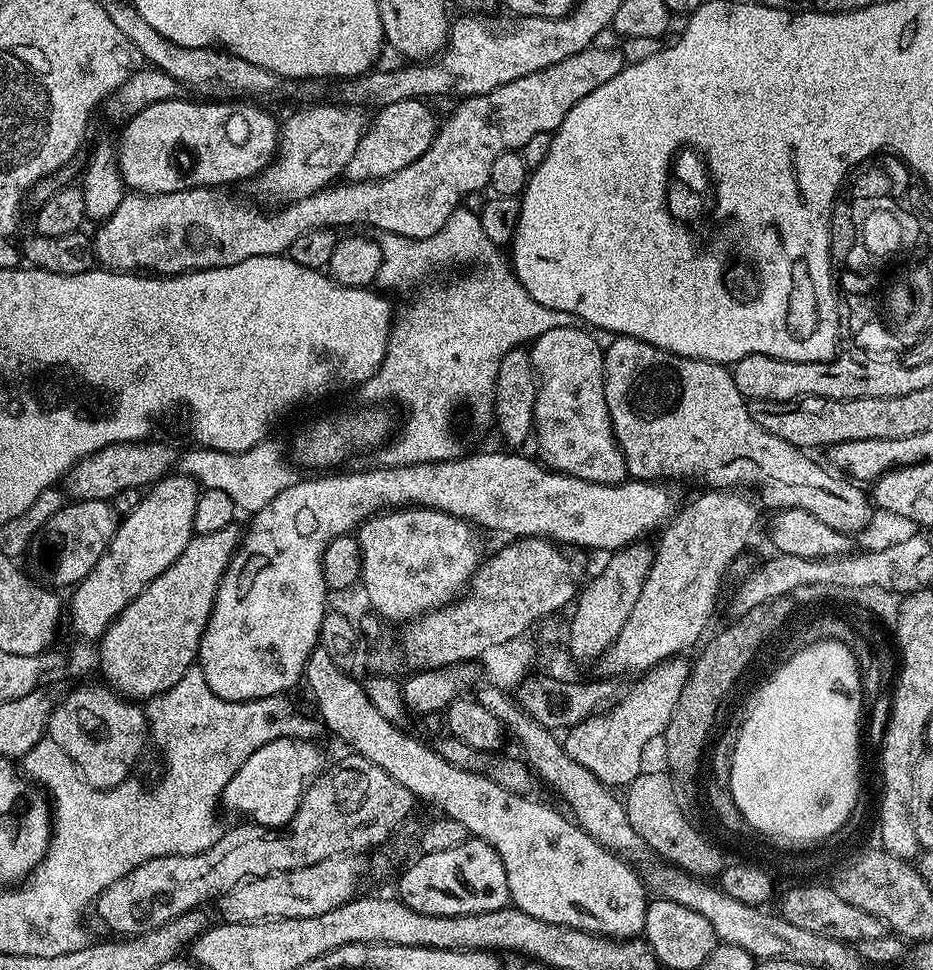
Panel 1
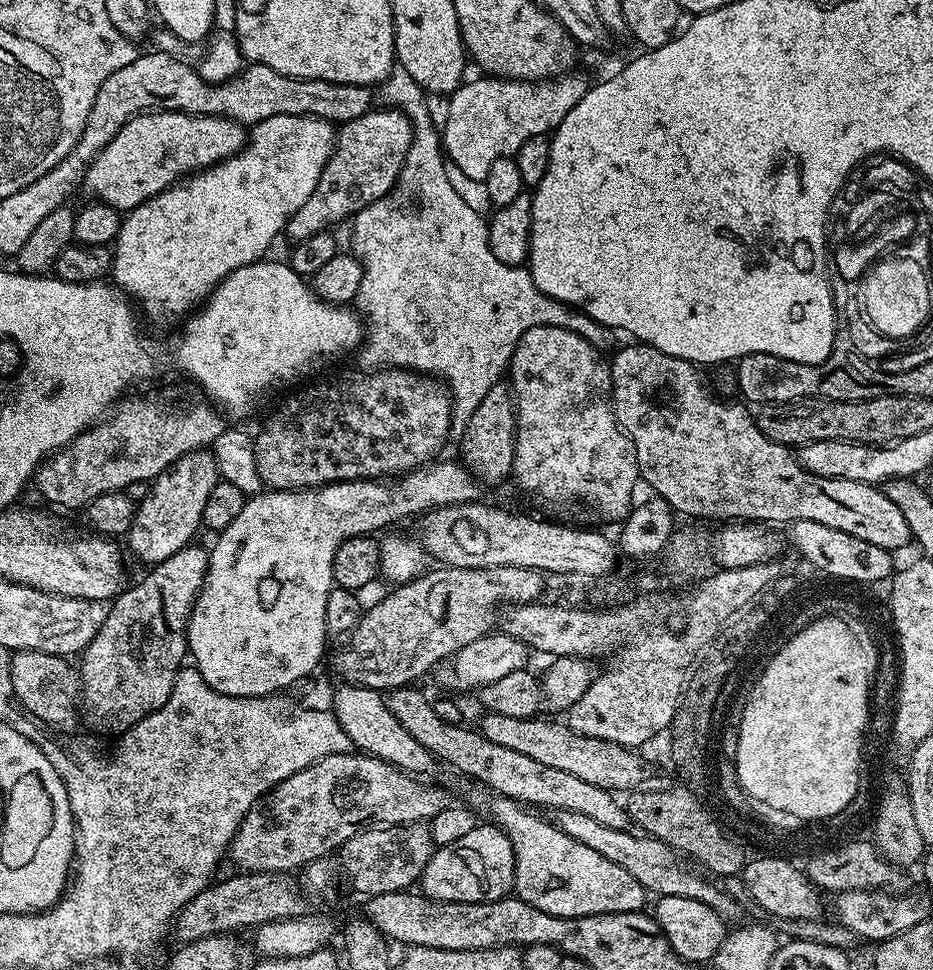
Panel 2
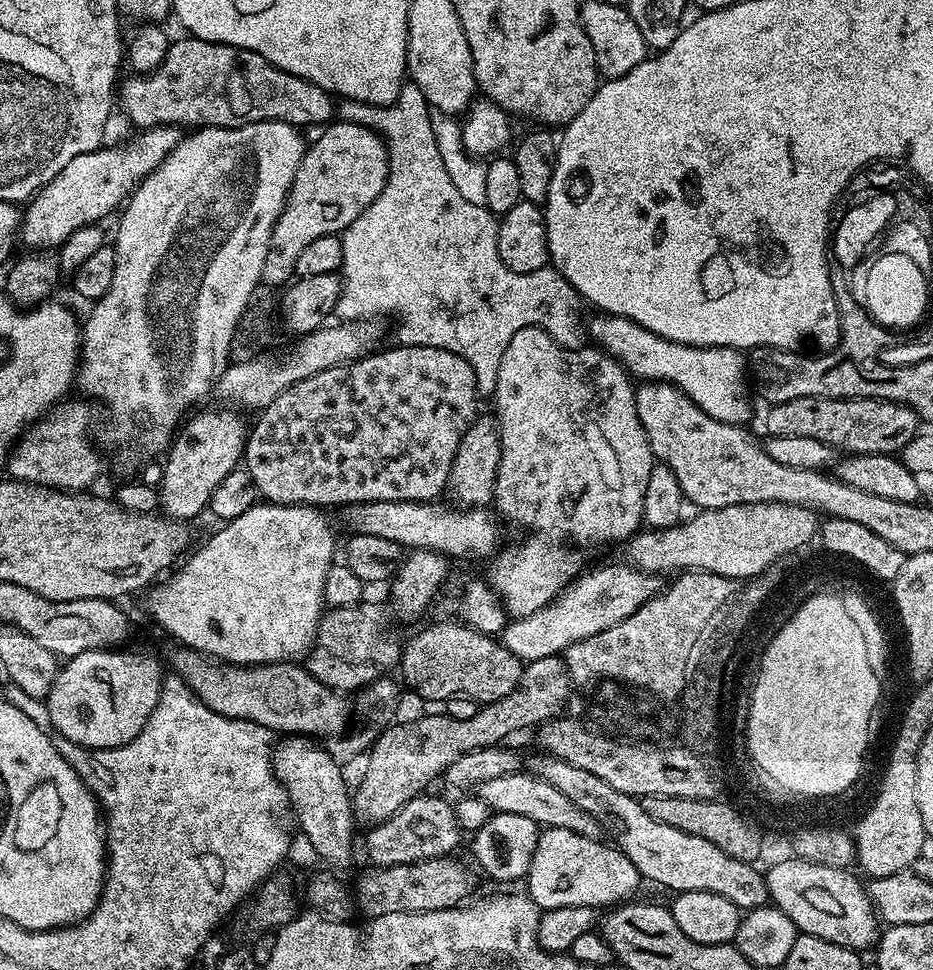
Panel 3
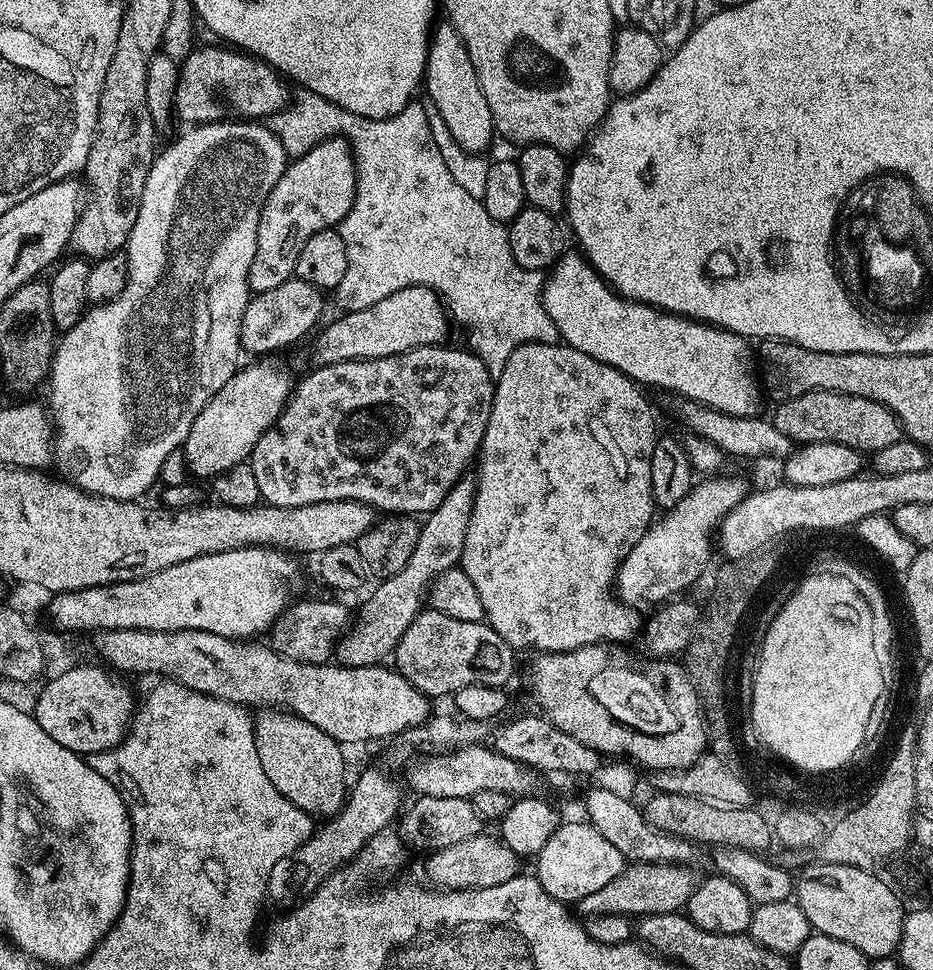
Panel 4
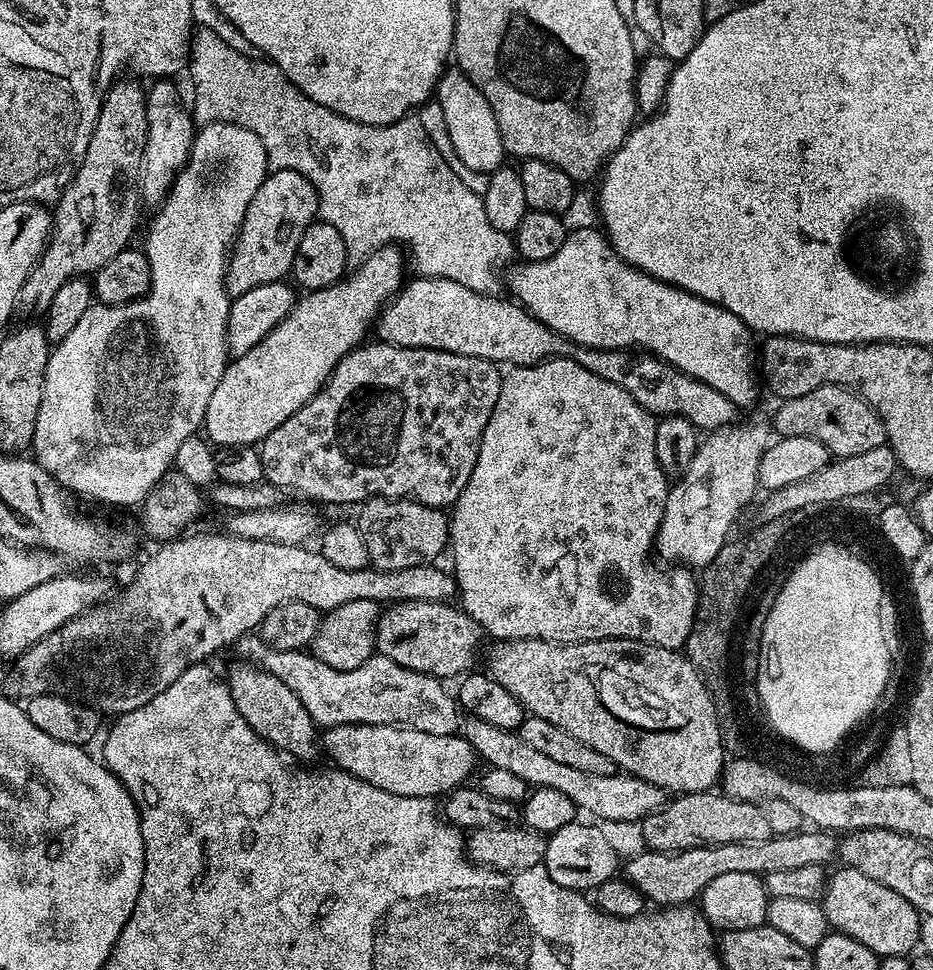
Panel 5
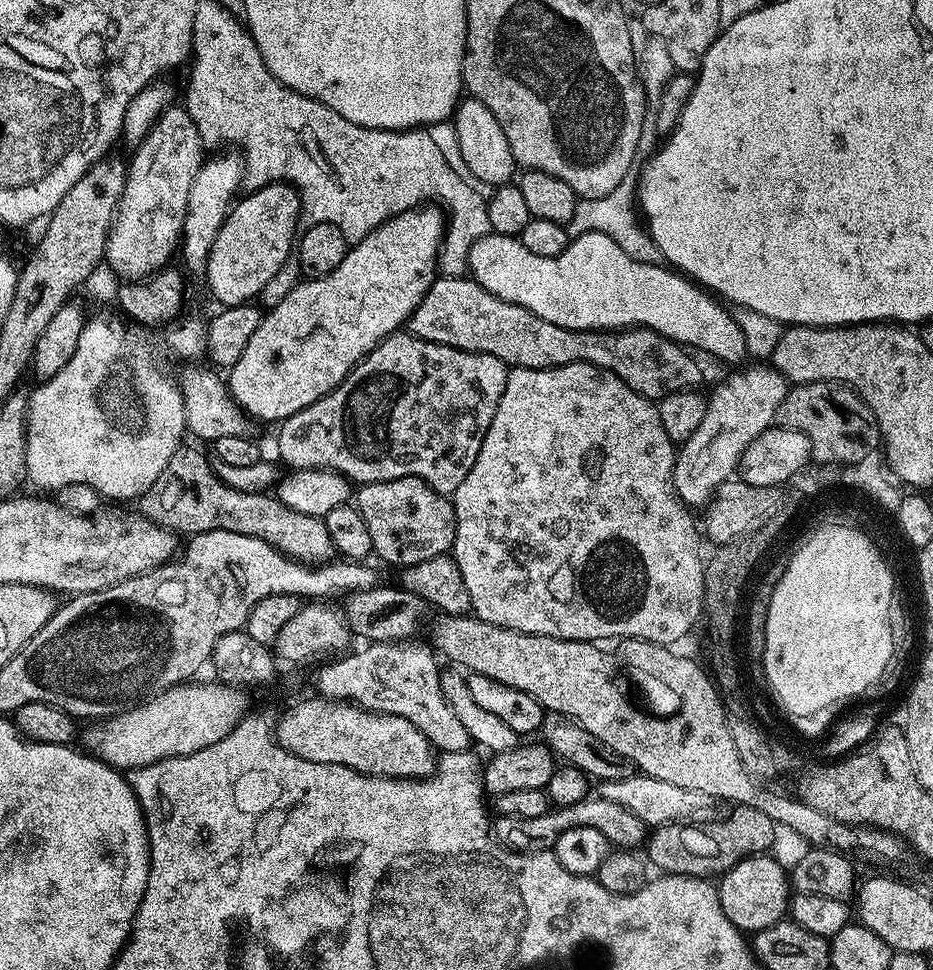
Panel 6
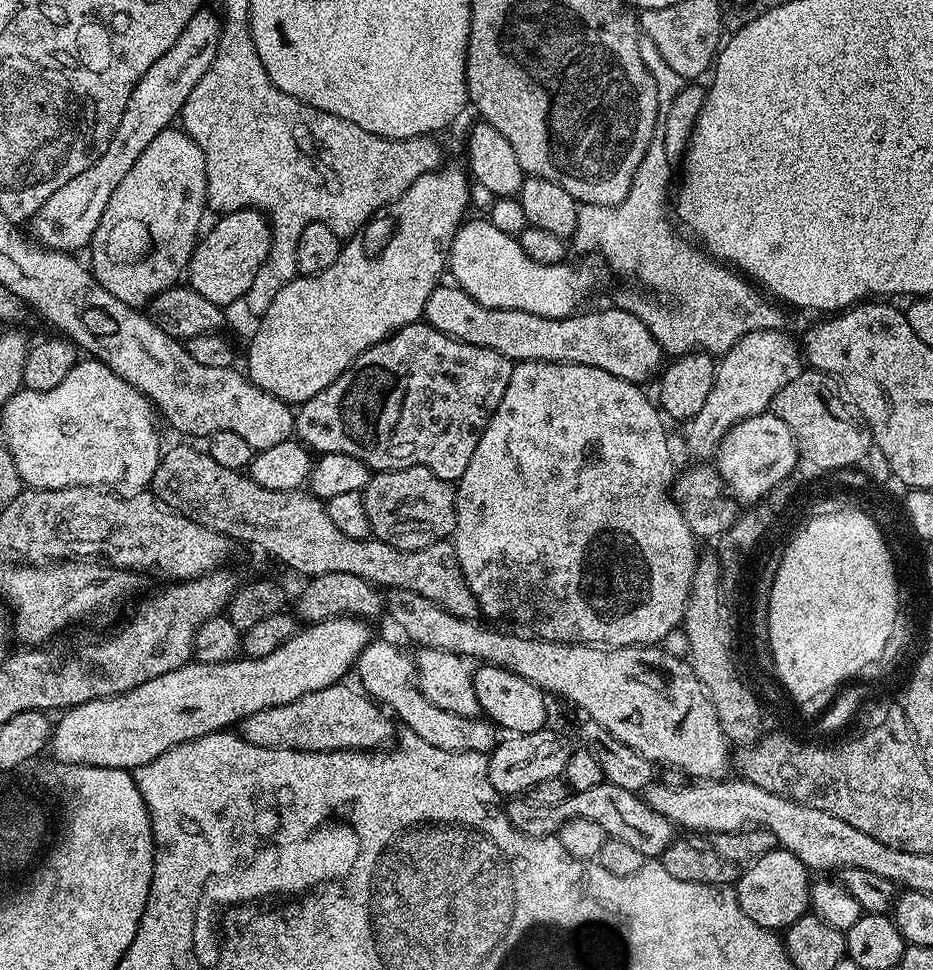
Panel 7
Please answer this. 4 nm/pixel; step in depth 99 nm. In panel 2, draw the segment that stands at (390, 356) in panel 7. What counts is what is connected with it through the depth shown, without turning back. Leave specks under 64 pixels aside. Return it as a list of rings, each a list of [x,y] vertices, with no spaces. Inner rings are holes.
[[[381,368],[379,370],[355,370],[344,372],[325,384],[309,383],[309,388],[301,387],[301,392],[293,391],[272,412],[272,417],[264,424],[264,429],[254,436],[254,451],[256,454],[256,469],[260,475],[261,485],[272,490],[299,490],[302,488],[320,488],[323,484],[336,484],[339,480],[378,480],[395,478],[411,472],[429,462],[435,461],[452,432],[452,398],[443,383],[437,377],[425,376],[418,372],[409,372],[407,368]]]

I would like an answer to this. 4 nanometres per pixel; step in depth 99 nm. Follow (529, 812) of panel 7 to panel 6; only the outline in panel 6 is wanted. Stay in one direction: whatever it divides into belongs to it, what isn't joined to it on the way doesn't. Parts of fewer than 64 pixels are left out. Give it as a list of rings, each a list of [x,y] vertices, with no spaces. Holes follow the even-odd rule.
[[[598,794],[589,795],[582,802],[574,802],[574,806],[549,807],[548,812],[538,818],[496,816],[490,824],[496,843],[513,852],[546,852],[555,849],[558,838],[566,834],[566,830],[574,830],[578,826],[590,826],[598,830],[598,834],[608,839],[609,845],[624,850],[635,849],[635,844],[643,845],[646,840],[646,826],[637,816],[614,802],[603,800]]]

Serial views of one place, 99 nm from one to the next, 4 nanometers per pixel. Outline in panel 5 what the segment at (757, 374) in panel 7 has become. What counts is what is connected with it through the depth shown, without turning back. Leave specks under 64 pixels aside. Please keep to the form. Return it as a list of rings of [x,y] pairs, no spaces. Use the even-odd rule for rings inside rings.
[[[752,420],[749,424],[743,424],[743,422],[737,422],[728,425],[726,428],[717,428],[714,432],[709,432],[699,441],[694,458],[690,462],[690,466],[685,472],[669,487],[668,497],[666,498],[666,510],[662,514],[662,522],[660,523],[660,529],[656,535],[656,543],[654,545],[655,555],[661,556],[664,560],[672,560],[668,562],[675,562],[680,566],[687,566],[692,570],[703,570],[707,565],[714,561],[714,556],[722,550],[725,543],[730,540],[733,535],[732,523],[740,516],[740,511],[747,506],[752,500],[752,495],[758,492],[758,485],[760,479],[758,478],[758,462],[762,458],[762,454],[767,450],[770,443],[770,424],[764,420]]]

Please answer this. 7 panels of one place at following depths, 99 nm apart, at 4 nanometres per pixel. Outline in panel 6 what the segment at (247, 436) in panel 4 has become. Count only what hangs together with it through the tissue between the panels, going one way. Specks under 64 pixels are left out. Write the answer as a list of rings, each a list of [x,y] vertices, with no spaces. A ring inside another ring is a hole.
[[[436,206],[400,212],[351,245],[330,274],[293,283],[290,294],[261,315],[258,330],[254,330],[250,342],[246,342],[246,350],[242,350],[238,362],[227,369],[228,392],[236,407],[253,421],[283,422],[337,388],[354,365],[407,321],[418,302],[422,302],[426,290],[438,279],[440,246],[446,235],[443,215],[445,213]]]

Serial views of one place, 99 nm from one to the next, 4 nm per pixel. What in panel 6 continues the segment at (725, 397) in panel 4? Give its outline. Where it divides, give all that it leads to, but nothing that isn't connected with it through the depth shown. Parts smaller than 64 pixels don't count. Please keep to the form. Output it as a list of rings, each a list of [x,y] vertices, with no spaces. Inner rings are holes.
[[[587,232],[569,239],[566,250],[554,258],[538,258],[538,254],[530,254],[530,250],[526,250],[526,246],[522,246],[515,236],[489,234],[478,238],[470,246],[468,272],[471,279],[477,280],[490,294],[506,302],[514,302],[530,310],[530,314],[538,314],[538,318],[554,322],[554,326],[566,326],[566,330],[614,332],[621,328],[646,327],[685,349],[697,353],[709,352],[724,364],[739,365],[739,360],[748,356],[746,338],[735,315],[731,311],[728,313],[729,309],[718,302],[715,295],[663,263],[630,258],[630,254],[626,254],[626,250],[622,250],[614,238],[601,232]]]

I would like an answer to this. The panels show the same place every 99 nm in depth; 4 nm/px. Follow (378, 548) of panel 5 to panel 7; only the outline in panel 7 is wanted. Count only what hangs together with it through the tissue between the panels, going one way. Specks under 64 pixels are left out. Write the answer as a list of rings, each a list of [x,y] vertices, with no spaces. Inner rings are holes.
[[[415,464],[409,468],[389,468],[387,472],[369,475],[368,484],[363,490],[366,515],[370,518],[372,536],[383,544],[398,550],[413,552],[431,544],[447,541],[456,530],[456,490],[449,481],[438,478],[426,466]]]

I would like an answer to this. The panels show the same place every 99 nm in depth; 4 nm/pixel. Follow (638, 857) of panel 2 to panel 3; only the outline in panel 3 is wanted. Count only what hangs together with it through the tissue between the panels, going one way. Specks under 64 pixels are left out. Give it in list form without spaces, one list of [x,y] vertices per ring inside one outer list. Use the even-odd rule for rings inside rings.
[[[517,770],[510,774],[502,774],[498,778],[490,778],[479,785],[478,794],[491,808],[493,813],[505,812],[506,814],[522,814],[522,818],[530,818],[541,829],[557,828],[558,830],[574,830],[574,834],[582,834],[591,840],[599,840],[602,836],[602,829],[586,810],[574,806],[562,790],[555,789],[542,777],[533,774],[531,771]]]

